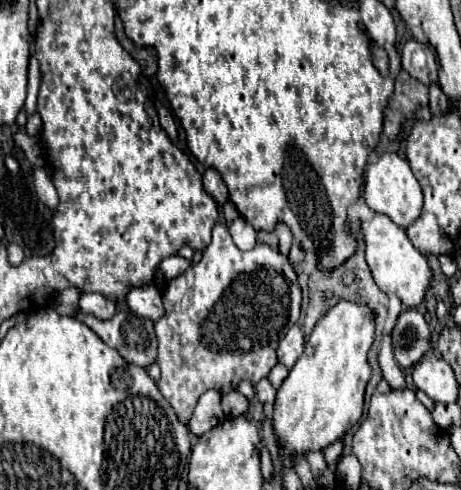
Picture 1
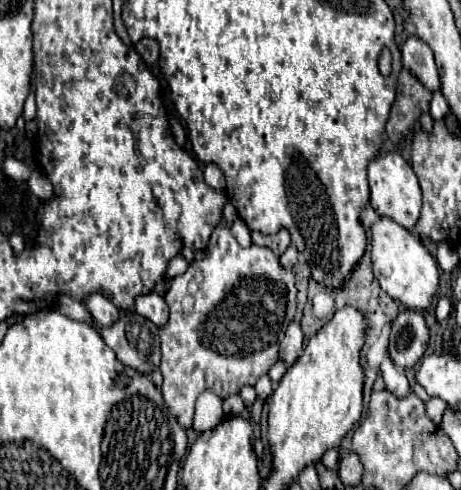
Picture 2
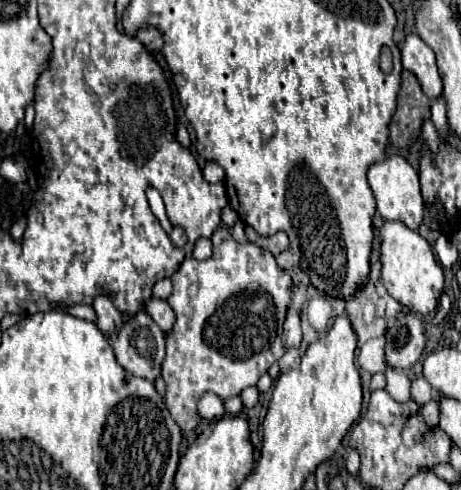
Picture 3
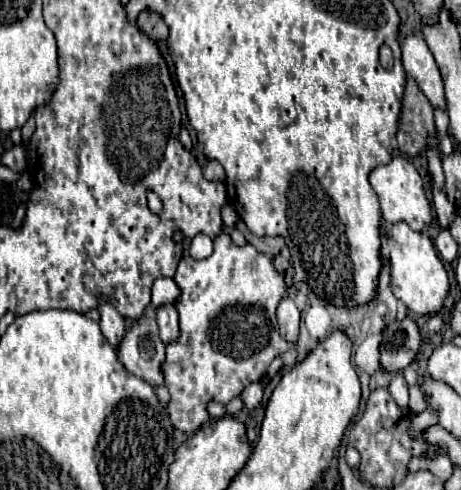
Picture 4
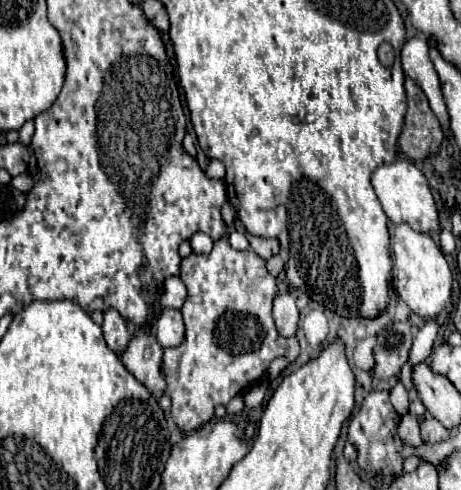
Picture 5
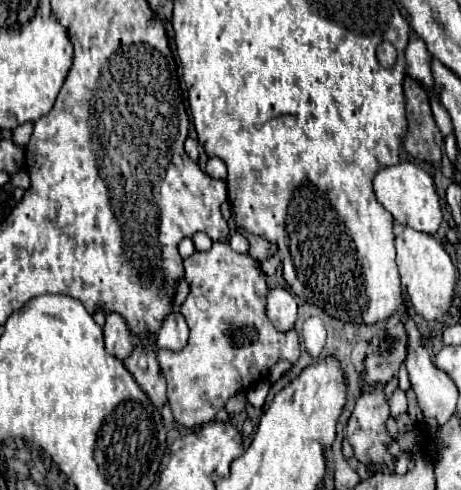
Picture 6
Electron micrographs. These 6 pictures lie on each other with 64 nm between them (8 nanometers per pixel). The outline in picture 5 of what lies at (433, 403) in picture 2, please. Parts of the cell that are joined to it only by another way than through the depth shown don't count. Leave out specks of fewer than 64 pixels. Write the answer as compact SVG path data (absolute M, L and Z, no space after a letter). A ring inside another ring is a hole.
M404 414L398 422L398 436L402 438L402 442L406 446L422 446L422 438L420 438L420 420L412 414Z

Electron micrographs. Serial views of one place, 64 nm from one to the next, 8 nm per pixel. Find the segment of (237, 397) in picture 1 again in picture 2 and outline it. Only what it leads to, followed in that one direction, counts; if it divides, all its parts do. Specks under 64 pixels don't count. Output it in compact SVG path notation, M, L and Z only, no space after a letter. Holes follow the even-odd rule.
M238 394L236 396L228 396L224 400L224 414L226 416L238 416L242 410L244 410L244 402L242 402L242 398Z

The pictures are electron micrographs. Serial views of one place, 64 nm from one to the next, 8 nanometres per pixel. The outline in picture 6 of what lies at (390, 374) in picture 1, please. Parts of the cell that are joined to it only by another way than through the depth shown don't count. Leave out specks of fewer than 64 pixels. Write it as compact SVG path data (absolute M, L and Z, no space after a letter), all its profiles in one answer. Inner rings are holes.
M396 390L394 392L394 396L392 396L392 400L390 400L390 414L394 416L394 418L398 418L400 414L404 414L406 412L406 394L402 392L402 390Z

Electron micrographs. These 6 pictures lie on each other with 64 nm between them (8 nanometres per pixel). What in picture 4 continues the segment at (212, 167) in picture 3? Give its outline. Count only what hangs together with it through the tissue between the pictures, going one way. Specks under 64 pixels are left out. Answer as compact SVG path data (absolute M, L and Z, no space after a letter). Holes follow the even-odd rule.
M210 160L208 162L208 166L204 168L204 176L208 178L208 180L224 180L224 168L222 168L222 164L220 162L216 162L216 160Z

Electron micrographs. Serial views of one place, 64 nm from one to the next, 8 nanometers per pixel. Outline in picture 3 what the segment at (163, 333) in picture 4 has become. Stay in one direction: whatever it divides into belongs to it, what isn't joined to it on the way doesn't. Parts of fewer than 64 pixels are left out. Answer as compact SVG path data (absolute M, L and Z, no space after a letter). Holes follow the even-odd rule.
M152 298L146 304L146 312L152 316L152 320L156 320L156 324L162 328L162 332L168 334L172 330L174 320L176 320L176 314L174 314L174 310L170 308L170 304L166 300Z

